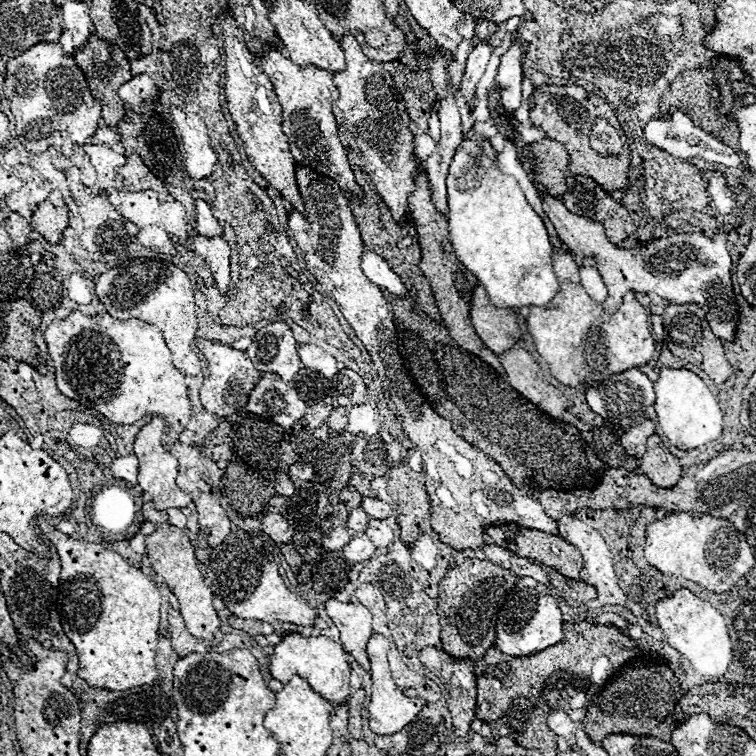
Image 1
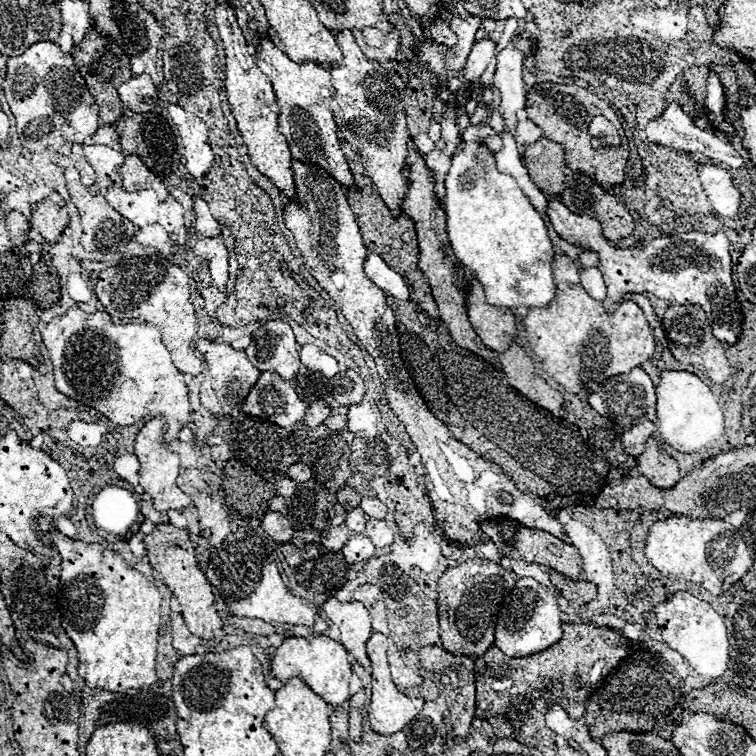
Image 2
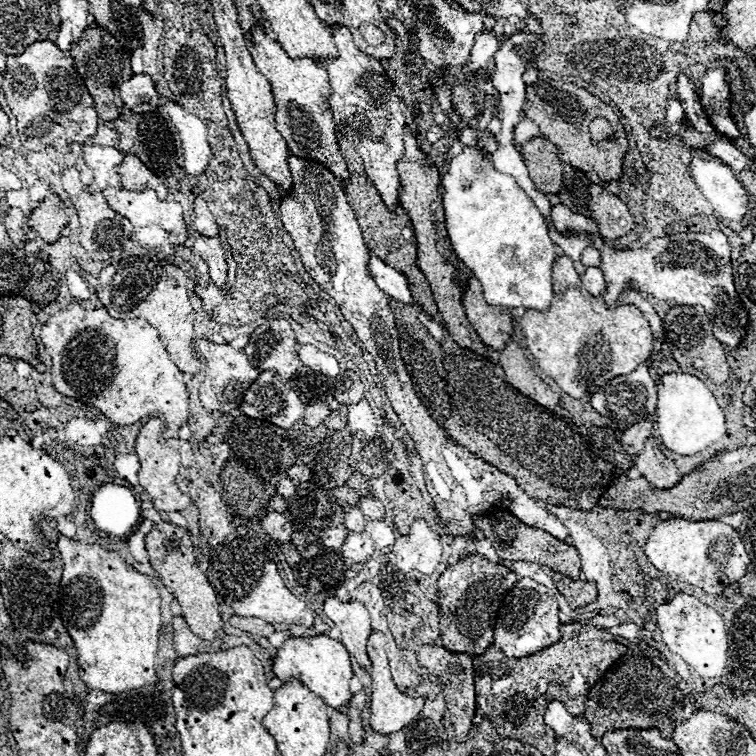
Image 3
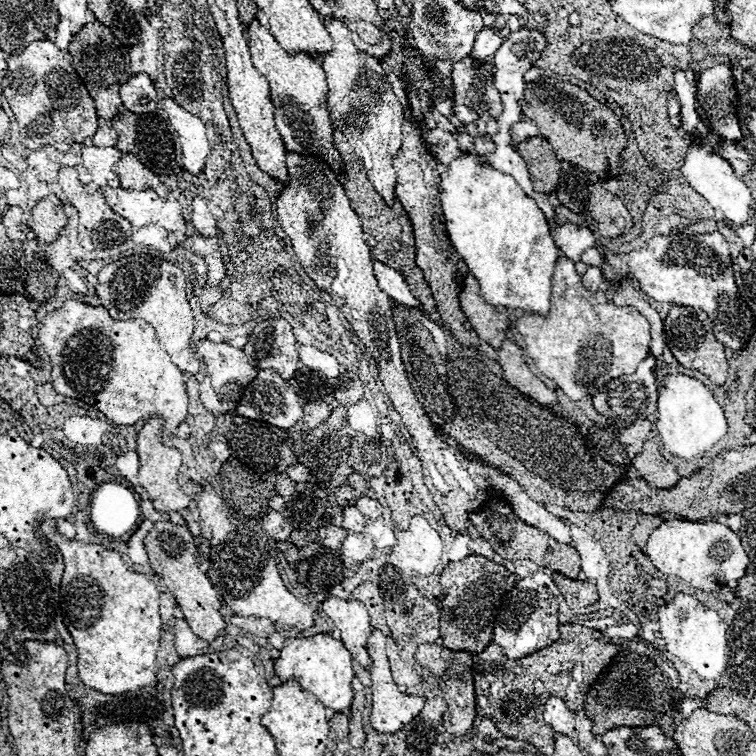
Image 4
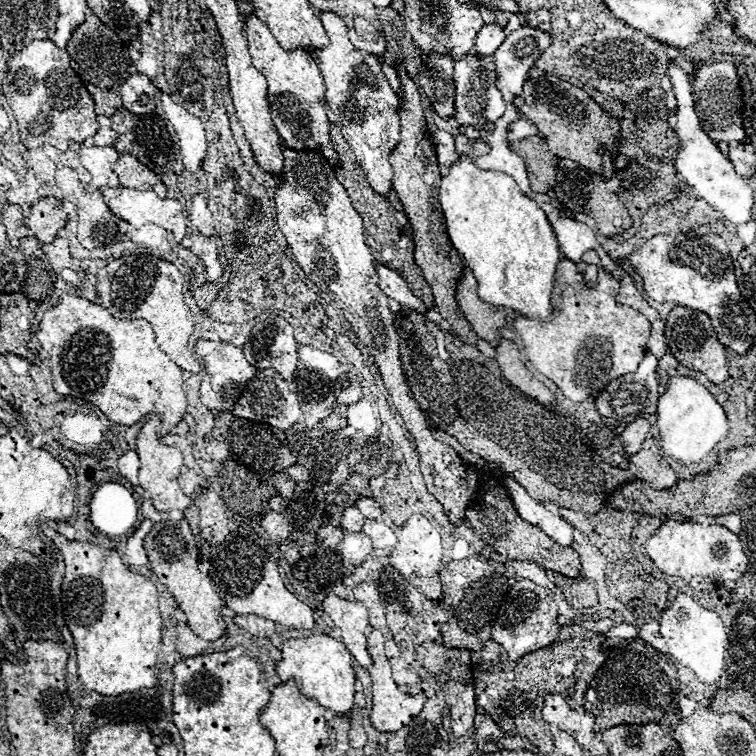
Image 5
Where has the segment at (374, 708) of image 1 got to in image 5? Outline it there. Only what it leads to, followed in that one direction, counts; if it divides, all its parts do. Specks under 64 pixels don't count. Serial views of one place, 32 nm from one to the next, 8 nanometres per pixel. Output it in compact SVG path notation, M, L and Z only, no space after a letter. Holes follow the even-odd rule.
M372 630L372 634L368 636L368 654L372 658L372 666L368 668L370 676L372 676L372 694L374 694L374 706L372 706L372 726L380 732L396 732L400 728L404 728L406 724L410 724L414 720L414 716L420 714L422 706L424 706L424 696L410 696L398 690L396 682L392 680L392 670L390 670L390 662L384 654L384 636L380 630Z

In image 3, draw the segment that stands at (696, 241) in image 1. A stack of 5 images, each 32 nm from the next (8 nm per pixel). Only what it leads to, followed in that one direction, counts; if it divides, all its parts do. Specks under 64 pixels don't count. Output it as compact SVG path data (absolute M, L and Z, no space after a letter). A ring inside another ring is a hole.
M552 204L550 214L552 224L560 230L560 234L588 234L592 248L600 252L600 270L608 286L604 302L608 302L608 306L618 306L618 296L630 288L636 292L652 294L656 300L666 300L684 306L702 306L716 326L716 338L728 348L736 348L744 338L748 312L744 310L734 288L728 238L720 230L712 234L692 232L660 236L640 250L614 250L602 240L596 220L586 218L582 214L574 214L564 204Z

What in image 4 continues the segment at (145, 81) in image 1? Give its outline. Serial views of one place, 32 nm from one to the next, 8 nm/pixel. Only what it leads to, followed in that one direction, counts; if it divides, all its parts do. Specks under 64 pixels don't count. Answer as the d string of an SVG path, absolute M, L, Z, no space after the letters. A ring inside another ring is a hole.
M134 74L120 86L120 98L134 114L154 112L158 106L158 92L148 74Z

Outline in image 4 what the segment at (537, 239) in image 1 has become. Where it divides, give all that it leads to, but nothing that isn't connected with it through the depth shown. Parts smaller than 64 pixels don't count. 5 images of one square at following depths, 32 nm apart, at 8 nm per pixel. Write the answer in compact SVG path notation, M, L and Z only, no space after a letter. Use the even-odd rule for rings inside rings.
M462 152L442 174L440 200L446 218L448 238L454 250L458 252L458 256L464 260L464 264L480 282L482 288L480 296L488 304L522 308L524 312L548 314L550 298L552 298L552 274L554 274L556 260L560 256L558 246L550 236L550 226L542 210L536 206L536 202L522 192L522 188L516 184L512 176L480 164L478 158L480 156L474 152Z

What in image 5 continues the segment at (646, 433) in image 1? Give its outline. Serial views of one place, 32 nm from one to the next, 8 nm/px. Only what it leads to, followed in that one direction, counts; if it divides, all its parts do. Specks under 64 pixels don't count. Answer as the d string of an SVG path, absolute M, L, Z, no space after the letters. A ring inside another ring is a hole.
M638 418L630 426L624 428L624 432L620 434L620 442L622 442L622 446L628 454L636 454L642 448L642 442L646 440L646 434L650 432L650 426L652 424L648 420Z

